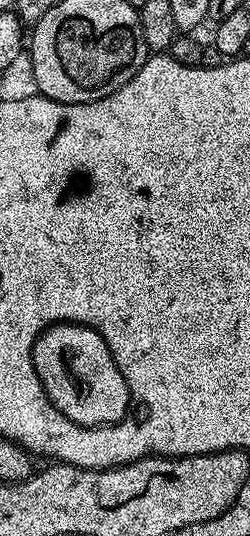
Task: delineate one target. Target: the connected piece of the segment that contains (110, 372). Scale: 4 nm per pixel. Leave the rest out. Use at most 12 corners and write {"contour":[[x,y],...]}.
{"contour":[[53,324],[33,364],[91,427],[126,418],[129,387],[99,332]]}

